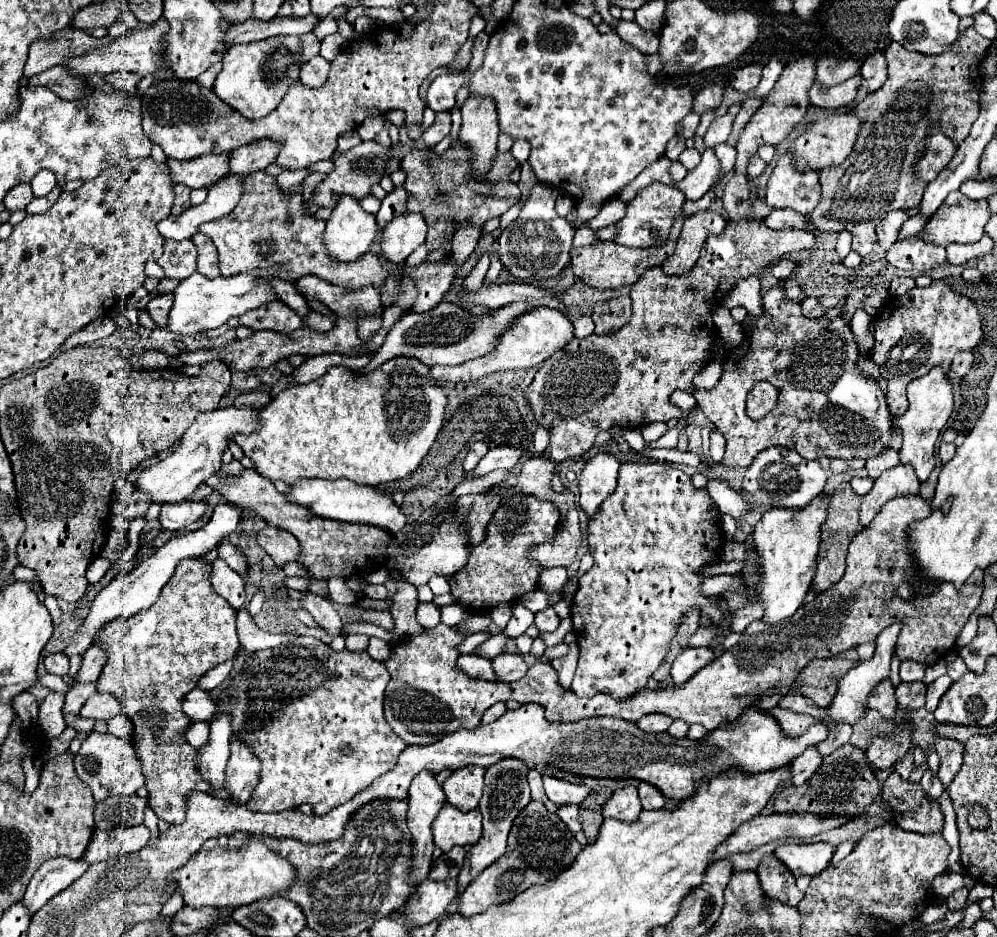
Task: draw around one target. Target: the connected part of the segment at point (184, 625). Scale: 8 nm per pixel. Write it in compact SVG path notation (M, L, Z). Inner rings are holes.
M203 558L181 560L181 564L175 568L175 576L171 576L171 580L163 586L159 600L151 608L129 618L111 620L95 634L93 640L93 644L101 646L107 654L107 662L97 680L97 692L113 694L121 702L125 714L131 718L135 730L133 746L135 752L139 752L139 760L143 764L145 786L149 790L149 806L157 814L157 818L165 820L167 824L179 824L185 820L187 796L191 796L191 792L213 792L213 786L201 778L201 772L197 768L197 750L191 748L191 744L187 744L185 740L185 730L189 728L191 720L183 714L181 702L187 692L197 686L199 678L207 670L229 658L235 658L239 650L239 638L235 630L237 610L213 590L211 568L211 562L205 562Z

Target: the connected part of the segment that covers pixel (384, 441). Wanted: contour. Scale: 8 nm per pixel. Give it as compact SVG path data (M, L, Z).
M405 356L385 362L367 376L355 376L343 366L333 366L315 382L283 390L263 408L263 428L255 432L255 436L235 436L235 444L253 460L261 476L271 482L283 480L289 486L301 478L347 478L367 486L401 480L417 470L443 426L447 398L443 388L427 380L427 372L429 366Z

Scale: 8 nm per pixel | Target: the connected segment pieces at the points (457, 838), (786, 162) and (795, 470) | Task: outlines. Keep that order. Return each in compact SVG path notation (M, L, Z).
M445 804L435 818L433 836L435 846L441 852L449 852L453 846L473 846L481 838L481 812L471 810L467 814Z
M783 154L769 176L765 202L771 208L791 208L799 214L811 214L819 204L819 198L819 174L815 170L799 172L793 164L793 158Z
M767 448L755 456L753 464L747 468L743 480L743 496L763 508L785 506L785 508L803 508L815 496L823 494L827 472L819 466L817 460L805 460L795 450L789 448Z

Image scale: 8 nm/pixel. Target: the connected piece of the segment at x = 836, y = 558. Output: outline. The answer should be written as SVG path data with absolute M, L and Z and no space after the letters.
M841 484L835 494L831 496L831 504L829 504L829 516L823 524L823 532L821 532L821 552L819 552L819 566L817 566L817 574L813 580L813 588L815 592L823 592L827 588L831 588L833 584L837 584L837 580L843 576L845 572L845 556L847 556L847 548L849 542L855 534L861 532L859 528L859 504L861 504L861 496L853 492L851 484Z

